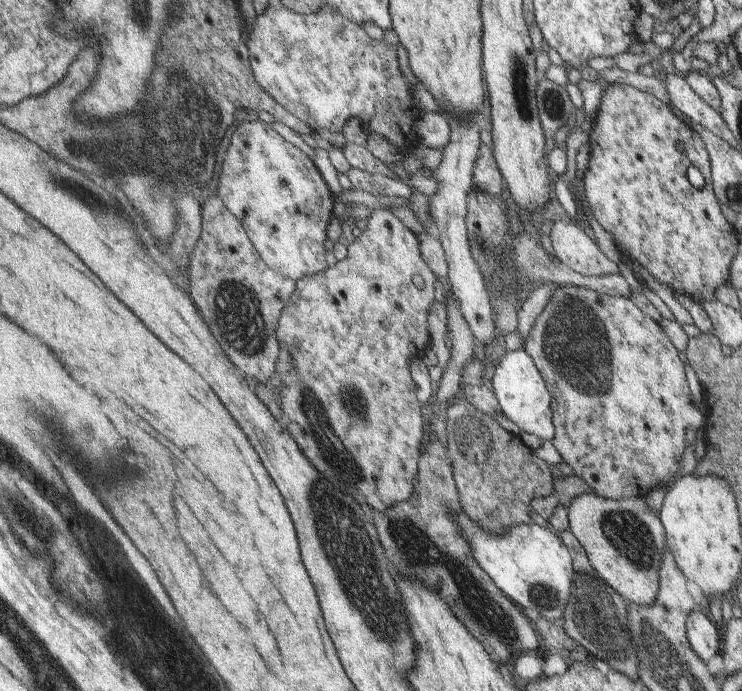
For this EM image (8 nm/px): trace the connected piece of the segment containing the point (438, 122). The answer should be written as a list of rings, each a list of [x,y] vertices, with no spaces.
[[[440,113],[418,114],[413,126],[417,141],[429,148],[440,149],[450,140],[450,125]]]

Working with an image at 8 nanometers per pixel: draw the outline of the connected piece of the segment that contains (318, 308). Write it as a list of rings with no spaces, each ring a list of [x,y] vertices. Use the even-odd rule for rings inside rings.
[[[390,208],[372,210],[372,214],[366,219],[365,230],[347,246],[344,259],[336,261],[331,268],[326,268],[317,275],[309,275],[295,281],[293,294],[284,304],[278,330],[275,331],[278,360],[274,364],[273,375],[281,381],[281,386],[276,392],[287,430],[297,442],[303,456],[314,465],[320,475],[329,476],[336,483],[339,492],[353,494],[354,501],[359,505],[367,504],[370,510],[382,513],[396,503],[403,503],[415,491],[419,459],[423,456],[425,442],[429,440],[428,424],[422,413],[423,400],[419,400],[419,380],[415,380],[415,360],[427,356],[427,351],[431,348],[427,316],[431,302],[435,302],[436,276],[421,258],[415,232],[411,232],[411,228],[407,228],[407,224],[399,220],[399,216],[393,216]]]

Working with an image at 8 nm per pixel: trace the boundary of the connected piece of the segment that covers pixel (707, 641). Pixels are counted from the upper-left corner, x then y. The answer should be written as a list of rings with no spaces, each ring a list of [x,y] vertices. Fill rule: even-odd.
[[[699,607],[693,608],[686,618],[686,637],[691,647],[691,650],[695,653],[695,656],[703,662],[703,664],[716,664],[717,661],[717,648],[719,648],[719,642],[716,624],[710,622],[701,612]]]

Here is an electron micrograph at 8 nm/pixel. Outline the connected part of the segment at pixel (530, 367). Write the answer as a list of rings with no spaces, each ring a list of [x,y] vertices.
[[[523,349],[505,354],[496,366],[492,377],[494,397],[502,412],[520,431],[534,434],[541,440],[551,440],[554,435],[552,423],[552,402],[544,380],[540,377],[533,361]]]

